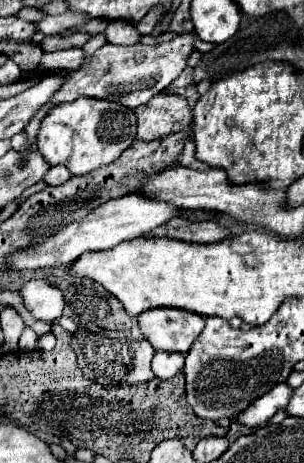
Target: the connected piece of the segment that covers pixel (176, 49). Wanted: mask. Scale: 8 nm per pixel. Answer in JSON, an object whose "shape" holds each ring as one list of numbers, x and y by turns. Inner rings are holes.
{"shape":[[188,31,184,35,176,35,172,41,158,43,158,45,138,43,138,45,128,45,128,47,120,47,120,45,100,47,94,55,84,57,82,69,68,73,68,81,50,99,50,103,46,103,46,107,38,111,38,115,30,121,30,125,24,129,24,133,28,135,30,143,34,143,36,135,38,135,38,125,44,119,44,115,48,113,48,109,56,103,78,99,80,95,110,99,110,101,116,101,116,103,130,107,130,109,144,105,154,95,164,91,188,67,188,59,190,59,192,51,196,49,194,39,196,39,196,31]]}

